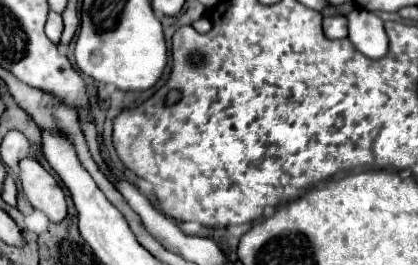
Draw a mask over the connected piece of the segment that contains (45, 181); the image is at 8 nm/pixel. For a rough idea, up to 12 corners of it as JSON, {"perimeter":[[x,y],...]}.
{"perimeter":[[34,157],[18,163],[22,191],[52,223],[66,217],[62,187]]}

